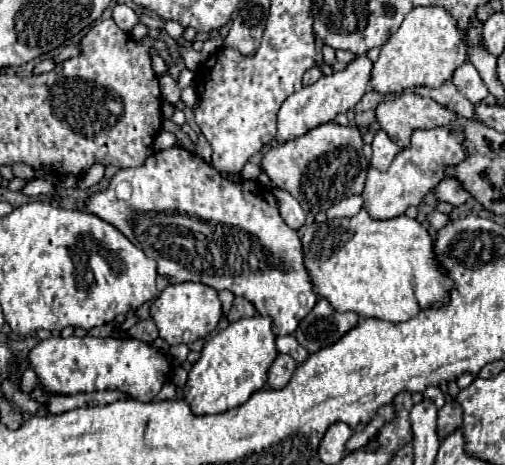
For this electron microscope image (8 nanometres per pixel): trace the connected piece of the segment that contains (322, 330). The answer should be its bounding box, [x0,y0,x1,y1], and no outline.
[293,299,359,353]

